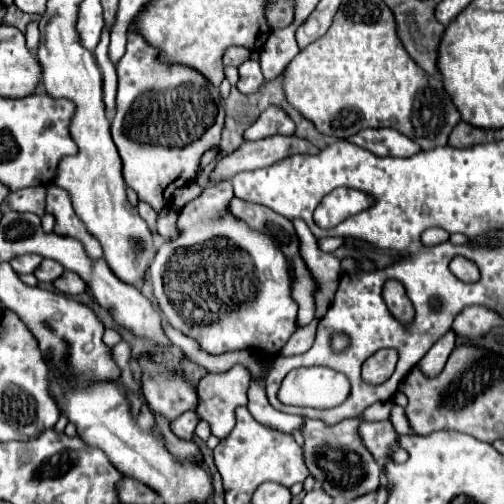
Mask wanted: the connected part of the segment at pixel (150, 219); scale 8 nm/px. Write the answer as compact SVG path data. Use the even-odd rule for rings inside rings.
M140 201L140 203L138 203L138 213L140 213L140 217L148 223L150 231L154 231L154 233L156 233L156 213L152 211L152 207Z

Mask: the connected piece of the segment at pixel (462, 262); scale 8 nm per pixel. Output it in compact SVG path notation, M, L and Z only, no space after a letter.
M456 255L452 261L450 261L450 271L464 283L474 283L480 279L480 271L478 271L478 265L466 257L460 257Z

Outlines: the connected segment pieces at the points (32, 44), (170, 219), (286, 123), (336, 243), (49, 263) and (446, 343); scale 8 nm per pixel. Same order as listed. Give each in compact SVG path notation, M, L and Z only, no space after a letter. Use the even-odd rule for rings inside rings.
M30 21L28 27L26 27L26 41L28 41L28 47L32 53L36 53L36 45L40 41L40 31L38 31L38 23L36 21Z
M172 205L158 215L158 233L162 239L174 239L178 235L178 229L176 229L178 213L180 213L180 209L176 205Z
M272 105L272 109L266 109L258 121L246 129L244 137L248 141L252 139L262 139L262 137L270 137L276 133L294 133L294 121L288 117L288 113L284 109L280 109L278 105Z
M325 237L318 240L318 247L321 251L325 253L332 253L339 247L341 247L345 242L342 237Z
M44 259L42 265L34 271L38 281L44 281L44 283L56 281L56 277L60 277L62 273L64 273L64 267L58 261L54 261L54 259Z
M450 329L424 357L424 361L418 363L418 367L426 373L426 375L438 375L450 355L450 351L454 349L456 345L456 335L454 335L454 329Z

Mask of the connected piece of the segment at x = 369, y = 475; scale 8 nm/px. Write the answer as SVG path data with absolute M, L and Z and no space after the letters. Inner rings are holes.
M376 403L368 407L360 417L346 419L334 427L326 427L322 421L306 419L304 425L304 461L312 477L316 477L324 491L332 495L334 499L352 501L358 495L364 495L368 491L374 491L380 485L380 473L382 467L372 459L372 455L360 445L360 437L356 433L358 421L382 421L382 403Z

